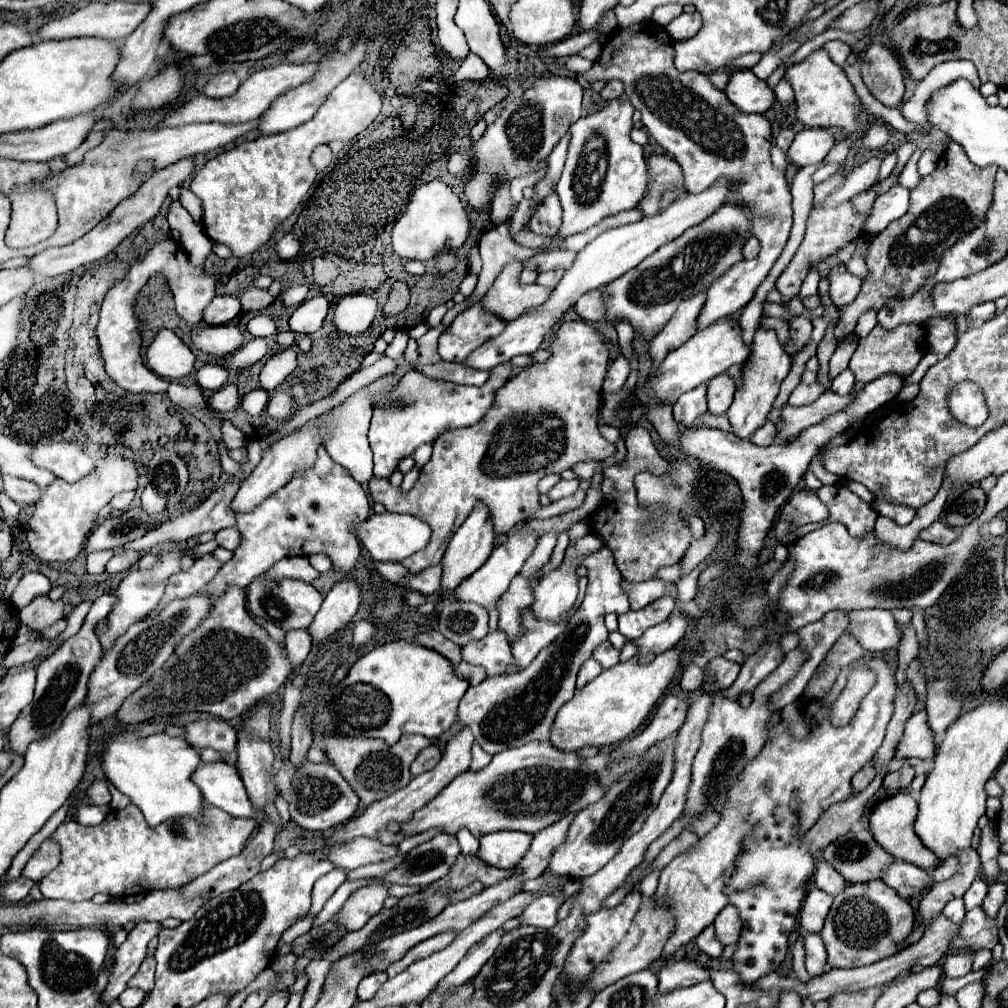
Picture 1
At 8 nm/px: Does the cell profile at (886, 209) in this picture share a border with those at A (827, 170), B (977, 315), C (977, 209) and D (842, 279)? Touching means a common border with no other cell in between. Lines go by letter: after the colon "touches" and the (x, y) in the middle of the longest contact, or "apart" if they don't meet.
A: apart
B: apart
C: touches (899, 216)
D: apart

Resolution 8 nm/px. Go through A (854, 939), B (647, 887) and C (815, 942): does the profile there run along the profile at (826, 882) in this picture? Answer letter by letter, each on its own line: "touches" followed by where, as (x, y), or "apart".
A: touches (841, 890)
B: apart
C: apart

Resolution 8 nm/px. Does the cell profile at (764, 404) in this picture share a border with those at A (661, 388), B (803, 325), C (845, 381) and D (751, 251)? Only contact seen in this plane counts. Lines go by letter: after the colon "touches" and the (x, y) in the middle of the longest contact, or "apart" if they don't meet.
A: touches (749, 355)
B: touches (786, 351)
C: apart
D: apart

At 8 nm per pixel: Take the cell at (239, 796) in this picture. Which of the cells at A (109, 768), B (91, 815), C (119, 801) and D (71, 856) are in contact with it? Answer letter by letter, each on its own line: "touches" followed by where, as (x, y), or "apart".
A: touches (196, 785)
B: apart
C: apart
D: touches (230, 814)

